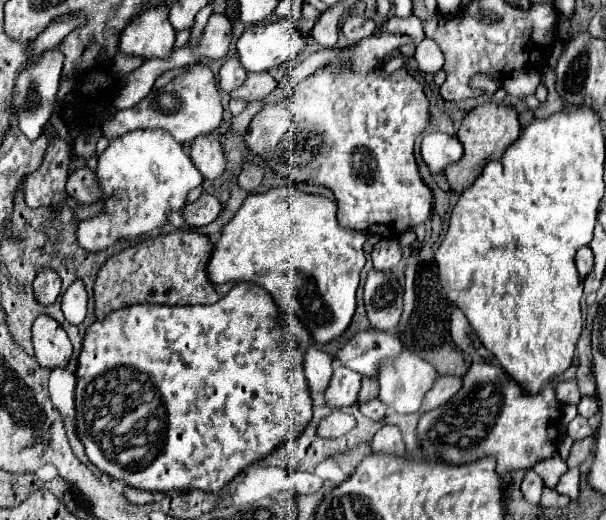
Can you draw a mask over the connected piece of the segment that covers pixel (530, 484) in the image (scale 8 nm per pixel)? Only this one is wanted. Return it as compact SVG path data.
M527 470L523 484L521 484L521 492L523 492L527 502L539 504L539 498L541 498L541 492L543 492L543 480L535 470Z

